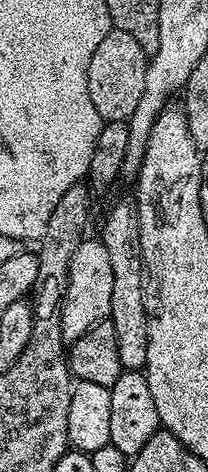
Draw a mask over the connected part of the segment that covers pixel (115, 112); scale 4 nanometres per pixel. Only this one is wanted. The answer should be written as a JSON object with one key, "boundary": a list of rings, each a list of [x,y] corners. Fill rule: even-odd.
{"boundary":[[[112,27],[108,36],[100,41],[88,65],[88,95],[96,113],[103,122],[128,121],[140,103],[144,93],[144,77],[147,76],[148,57],[133,36]]]}

